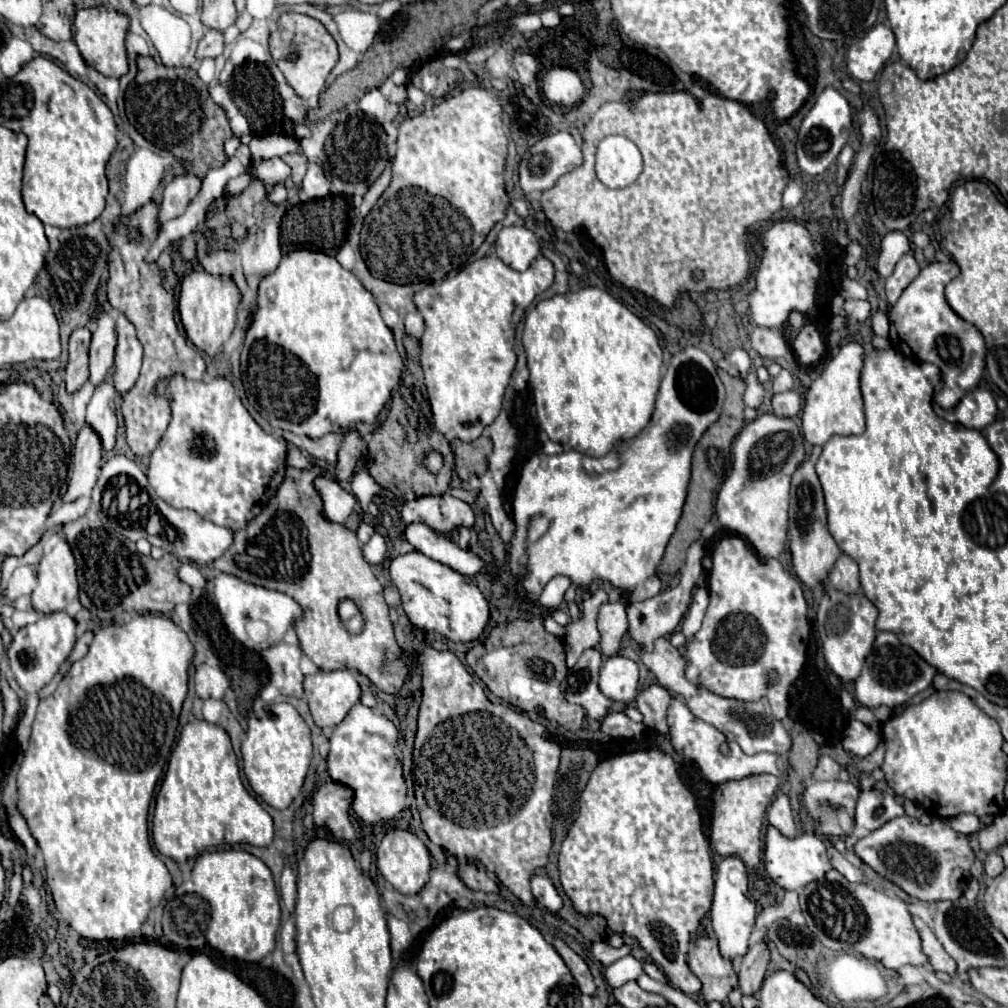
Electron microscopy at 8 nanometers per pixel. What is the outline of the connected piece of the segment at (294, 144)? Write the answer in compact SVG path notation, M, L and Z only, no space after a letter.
M270 135L270 137L254 137L248 147L252 151L252 157L256 161L270 159L270 157L282 157L290 151L298 151L300 141L292 135Z

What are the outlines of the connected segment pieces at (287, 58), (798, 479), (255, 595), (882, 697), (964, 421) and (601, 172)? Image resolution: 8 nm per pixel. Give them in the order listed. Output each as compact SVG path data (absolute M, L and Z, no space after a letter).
M292 11L280 15L280 21L270 35L270 53L278 69L284 73L288 85L302 99L318 97L326 85L326 77L330 75L332 67L338 63L336 41L326 31L326 27L308 15L300 15Z
M814 447L810 457L800 463L800 467L792 475L792 487L790 487L790 551L792 551L792 565L800 581L816 589L828 575L828 565L840 557L840 547L832 539L832 535L826 529L826 507L824 507L824 495L822 487L816 475L816 461L822 453L822 447Z
M218 573L214 577L214 601L228 633L248 649L268 649L280 643L282 635L288 629L294 629L294 623L304 613L302 607L292 597L276 593L272 589L248 585L238 577L226 573Z
M878 631L876 633L876 641L874 647L870 651L870 655L864 661L864 669L860 673L860 677L856 679L856 687L854 687L854 697L860 705L864 707L878 707L878 705L886 705L886 707L896 707L896 705L904 705L908 703L914 695L922 693L924 689L928 689L928 685L932 683L932 677L936 675L936 669L930 667L916 651L912 651L908 645L900 643L900 639L894 633L886 633L886 631Z
M982 387L966 391L966 395L958 401L958 405L950 411L943 410L936 403L933 403L933 409L943 419L948 419L952 423L960 423L968 429L978 429L978 431L990 425L998 413L992 393Z
M610 135L596 151L596 175L608 187L628 187L642 173L638 147L624 135Z

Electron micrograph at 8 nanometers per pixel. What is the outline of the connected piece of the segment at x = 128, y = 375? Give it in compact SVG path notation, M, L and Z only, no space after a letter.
M120 313L116 319L116 333L118 333L118 345L116 345L116 357L114 357L114 387L118 393L126 393L140 373L142 365L142 343L136 337L134 325Z

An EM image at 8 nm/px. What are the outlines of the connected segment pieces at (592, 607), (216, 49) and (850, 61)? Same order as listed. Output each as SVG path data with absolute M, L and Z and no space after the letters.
M598 589L592 597L584 601L584 611L582 619L578 623L566 625L566 635L564 635L564 649L566 649L566 665L572 669L578 661L578 657L590 649L596 647L600 641L600 633L596 627L596 617L598 617L598 607L608 601L608 595L604 589Z
M208 29L206 35L202 37L200 45L198 45L196 55L200 59L218 57L218 55L222 55L222 51L224 51L224 35L220 31L216 31L216 29Z
M874 25L864 39L854 43L846 55L846 73L864 83L872 83L896 47L894 33L888 25Z

